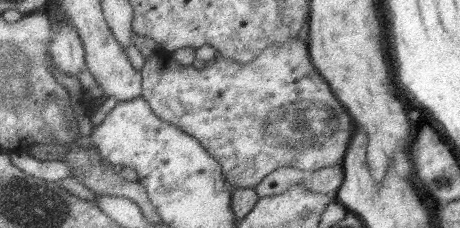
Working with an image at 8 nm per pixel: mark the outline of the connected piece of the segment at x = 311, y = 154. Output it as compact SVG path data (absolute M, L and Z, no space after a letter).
M297 37L289 39L287 43L283 45L271 45L267 47L265 51L261 51L261 55L251 61L251 63L233 63L231 59L217 59L213 65L207 65L203 69L193 69L191 65L183 67L183 65L177 65L175 59L173 59L173 53L167 53L167 51L159 51L155 53L153 57L145 57L145 65L143 69L139 71L141 73L141 97L147 101L149 109L161 119L161 121L167 121L169 125L175 125L177 129L181 129L183 133L195 137L201 147L221 165L221 173L225 177L225 181L229 185L233 185L233 189L241 187L241 189L249 189L255 185L259 185L263 181L263 177L267 177L269 173L273 173L275 169L279 167L297 167L301 171L305 171L309 175L309 171L317 171L317 169L323 169L323 167L331 167L331 165L341 165L343 163L343 157L345 157L345 151L349 147L349 141L355 133L355 123L353 123L353 117L347 113L347 109L343 107L343 103L333 95L331 87L323 81L323 77L317 73L317 69L313 67L311 59L309 59L309 49L307 45L303 45Z

